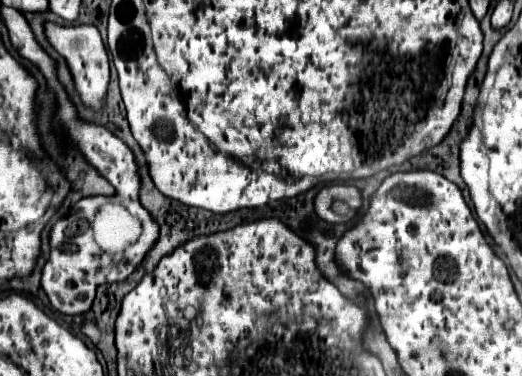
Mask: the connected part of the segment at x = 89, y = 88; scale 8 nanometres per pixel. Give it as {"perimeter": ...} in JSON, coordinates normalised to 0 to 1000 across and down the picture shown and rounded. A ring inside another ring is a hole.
{"perimeter":[[[84,59],[84,90],[96,122],[126,160],[126,176],[138,197],[142,234],[153,250],[153,266],[165,287],[176,298],[192,298],[199,282],[199,261],[207,245],[207,218],[211,218],[211,165],[207,144],[199,128],[199,112],[192,101],[192,85],[184,69],[169,64],[138,64],[138,69],[119,69],[107,59]]]}

